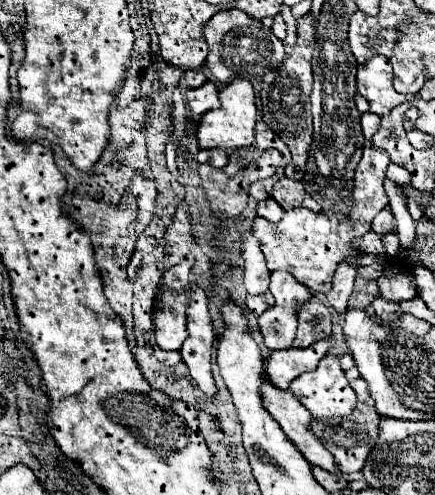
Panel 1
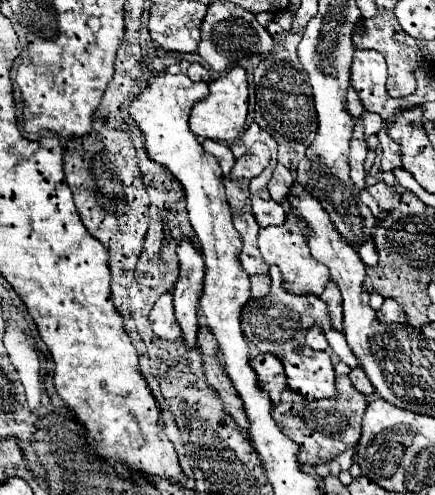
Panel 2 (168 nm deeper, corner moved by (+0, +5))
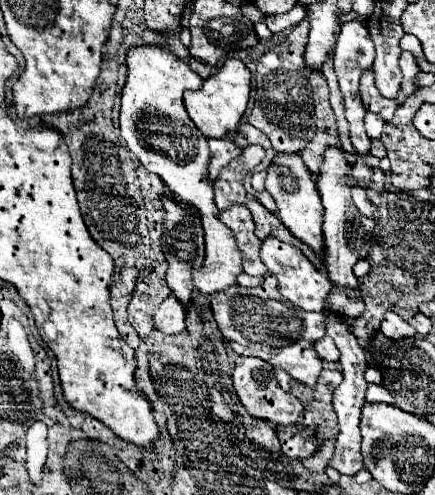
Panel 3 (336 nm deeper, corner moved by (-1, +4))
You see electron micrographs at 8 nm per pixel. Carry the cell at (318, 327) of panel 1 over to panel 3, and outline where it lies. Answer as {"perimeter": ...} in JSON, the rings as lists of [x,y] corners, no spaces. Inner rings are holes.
{"perimeter":[[[322,337],[322,339],[316,343],[316,351],[318,351],[320,359],[330,361],[330,363],[338,361],[338,357],[340,357],[340,353],[338,353],[334,341],[330,341],[330,337]]]}

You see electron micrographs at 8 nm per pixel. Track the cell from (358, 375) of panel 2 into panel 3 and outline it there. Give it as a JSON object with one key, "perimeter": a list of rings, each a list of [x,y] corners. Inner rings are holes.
{"perimeter":[[[368,385],[368,391],[366,391],[366,401],[368,403],[390,403],[390,405],[396,405],[394,403],[394,397],[390,395],[390,391],[384,387],[384,385]]]}

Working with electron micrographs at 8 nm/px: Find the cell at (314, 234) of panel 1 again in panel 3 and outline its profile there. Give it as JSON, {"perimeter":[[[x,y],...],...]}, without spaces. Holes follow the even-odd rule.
{"perimeter":[[[266,237],[262,241],[262,249],[260,249],[260,257],[264,261],[264,265],[278,277],[278,289],[282,293],[284,299],[288,299],[292,305],[304,309],[304,311],[324,311],[324,301],[326,295],[332,289],[332,283],[328,281],[326,273],[318,271],[300,249],[286,245],[282,241],[278,241],[276,237]]]}

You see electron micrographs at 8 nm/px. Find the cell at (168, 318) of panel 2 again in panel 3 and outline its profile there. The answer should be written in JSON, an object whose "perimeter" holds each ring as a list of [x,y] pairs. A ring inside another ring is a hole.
{"perimeter":[[[170,295],[158,307],[158,311],[154,315],[154,325],[162,333],[176,335],[176,333],[182,333],[186,329],[184,315],[186,315],[186,309],[182,307],[182,303],[174,295]]]}

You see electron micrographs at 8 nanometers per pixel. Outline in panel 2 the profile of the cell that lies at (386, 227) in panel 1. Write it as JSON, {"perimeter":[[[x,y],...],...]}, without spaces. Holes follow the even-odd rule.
{"perimeter":[[[383,181],[367,188],[372,194],[382,211],[389,211],[396,208],[400,203],[400,195],[394,188],[389,188]]]}

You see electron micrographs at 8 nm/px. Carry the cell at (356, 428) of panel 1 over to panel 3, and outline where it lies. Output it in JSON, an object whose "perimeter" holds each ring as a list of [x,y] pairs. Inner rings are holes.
{"perimeter":[[[274,369],[274,375],[280,383],[280,387],[292,395],[296,395],[302,405],[304,405],[304,411],[300,413],[298,421],[294,425],[288,425],[288,427],[278,427],[276,433],[278,433],[278,439],[282,443],[282,451],[288,455],[288,457],[294,457],[294,459],[304,459],[304,457],[310,457],[320,445],[324,439],[328,437],[336,437],[336,413],[334,413],[334,407],[332,407],[332,395],[334,395],[334,389],[342,383],[342,373],[336,371],[336,369],[324,369],[316,381],[314,387],[308,387],[308,385],[302,385],[300,381],[294,381],[288,373],[282,373],[282,369]]]}

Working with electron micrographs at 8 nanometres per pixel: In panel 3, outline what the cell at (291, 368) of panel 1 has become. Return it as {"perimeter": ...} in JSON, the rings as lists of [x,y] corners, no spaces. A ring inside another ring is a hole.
{"perimeter":[[[238,357],[236,359],[234,369],[232,369],[232,385],[234,385],[234,391],[240,403],[246,407],[246,411],[254,419],[260,419],[260,421],[266,421],[278,427],[278,425],[292,425],[302,413],[302,403],[294,395],[280,389],[278,381],[274,379],[270,363],[258,357]]]}

